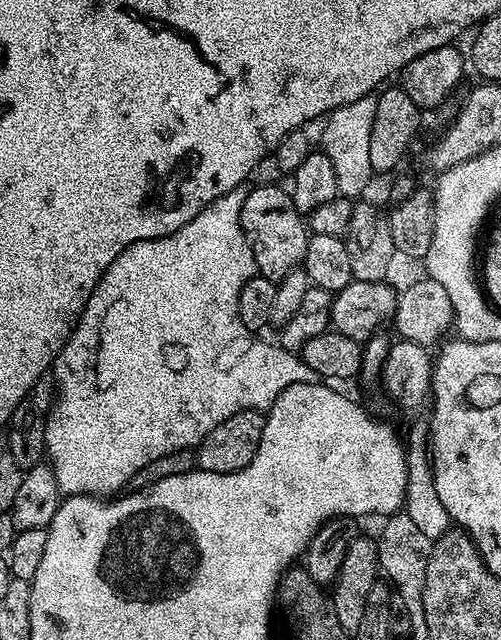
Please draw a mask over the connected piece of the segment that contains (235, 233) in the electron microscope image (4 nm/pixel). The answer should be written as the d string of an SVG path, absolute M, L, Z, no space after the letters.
M238 188L219 196L219 200L209 202L195 220L183 224L174 234L162 238L152 238L131 244L117 259L110 264L107 272L99 280L99 284L91 292L87 304L83 308L81 318L73 327L71 336L63 344L61 351L51 367L51 378L57 381L57 403L48 411L45 424L45 453L48 465L53 467L55 480L59 484L62 495L91 494L94 496L113 496L124 491L135 476L151 460L159 460L159 456L171 456L171 452L179 452L195 448L207 436L208 430L221 421L223 416L243 412L255 405L265 408L291 384L307 384L318 381L317 374L300 356L281 356L285 358L269 358L269 346L265 342L253 342L254 335L245 329L239 316L239 292L243 292L243 284L257 274L257 265L250 239L241 226L241 209L246 191Z

